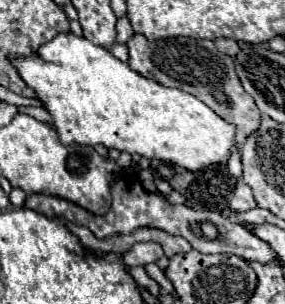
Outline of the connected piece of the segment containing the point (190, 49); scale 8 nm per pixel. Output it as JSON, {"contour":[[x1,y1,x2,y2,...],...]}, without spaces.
{"contour":[[131,36,127,42,129,48,129,68,137,74,155,80,169,88,185,90,193,96,197,96,201,102,205,102,217,116,221,116,225,122,235,126,235,142,231,148,231,156,227,162,227,168,233,176,241,176,241,144,251,136,261,122,261,112,255,104,255,100,243,90,237,74,235,74,235,62,231,56,219,52,213,44,213,40,195,40,195,38,169,38,169,40,155,40,149,42,145,36]]}

